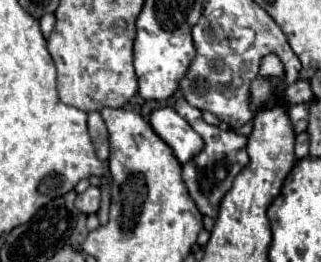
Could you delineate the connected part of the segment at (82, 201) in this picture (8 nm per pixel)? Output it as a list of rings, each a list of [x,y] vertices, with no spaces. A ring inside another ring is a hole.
[[[89,186],[85,192],[77,194],[77,208],[83,212],[83,214],[91,214],[91,212],[97,212],[99,210],[99,202],[101,202],[101,196],[99,196],[99,188],[97,186]]]

